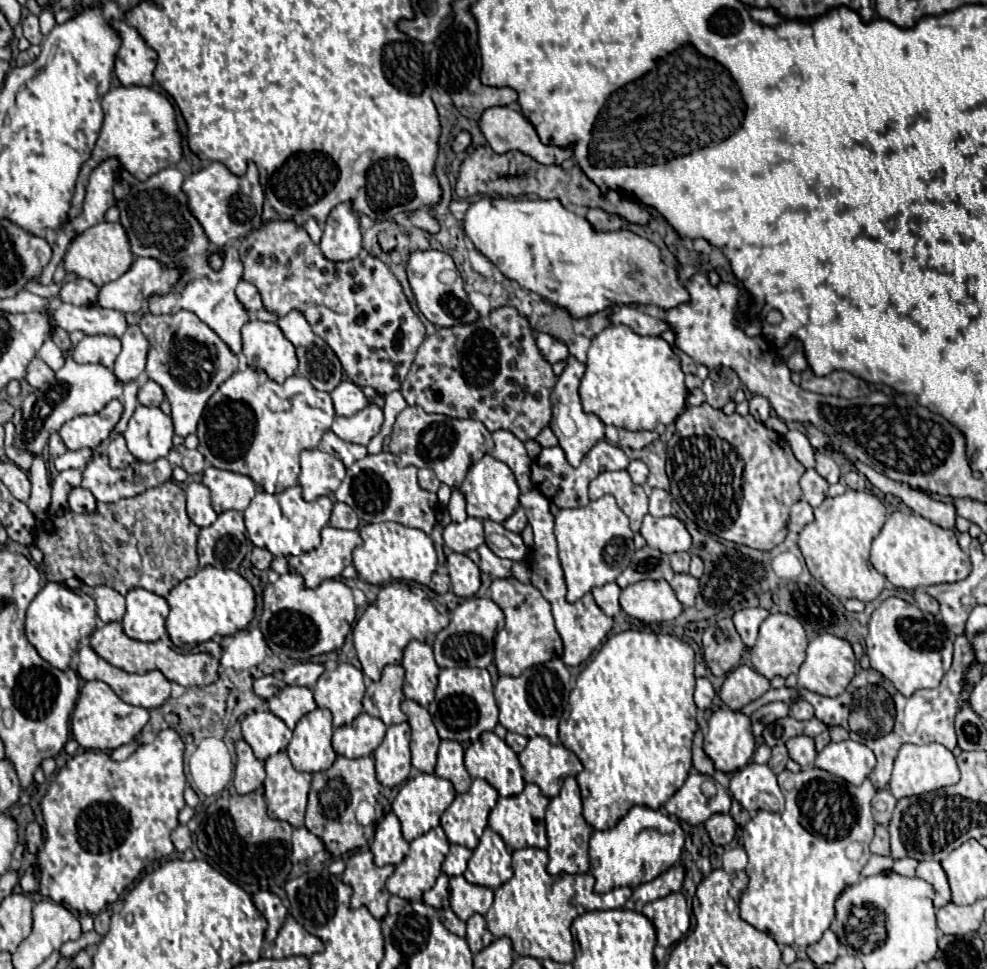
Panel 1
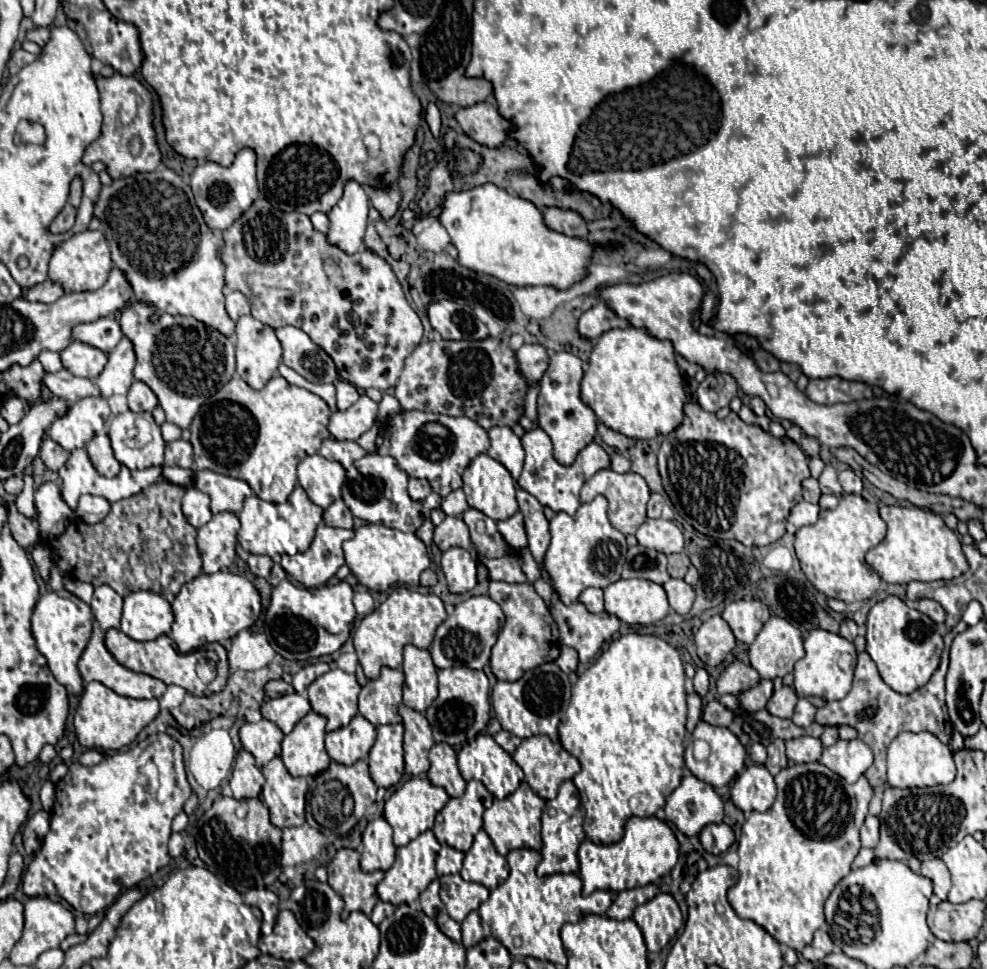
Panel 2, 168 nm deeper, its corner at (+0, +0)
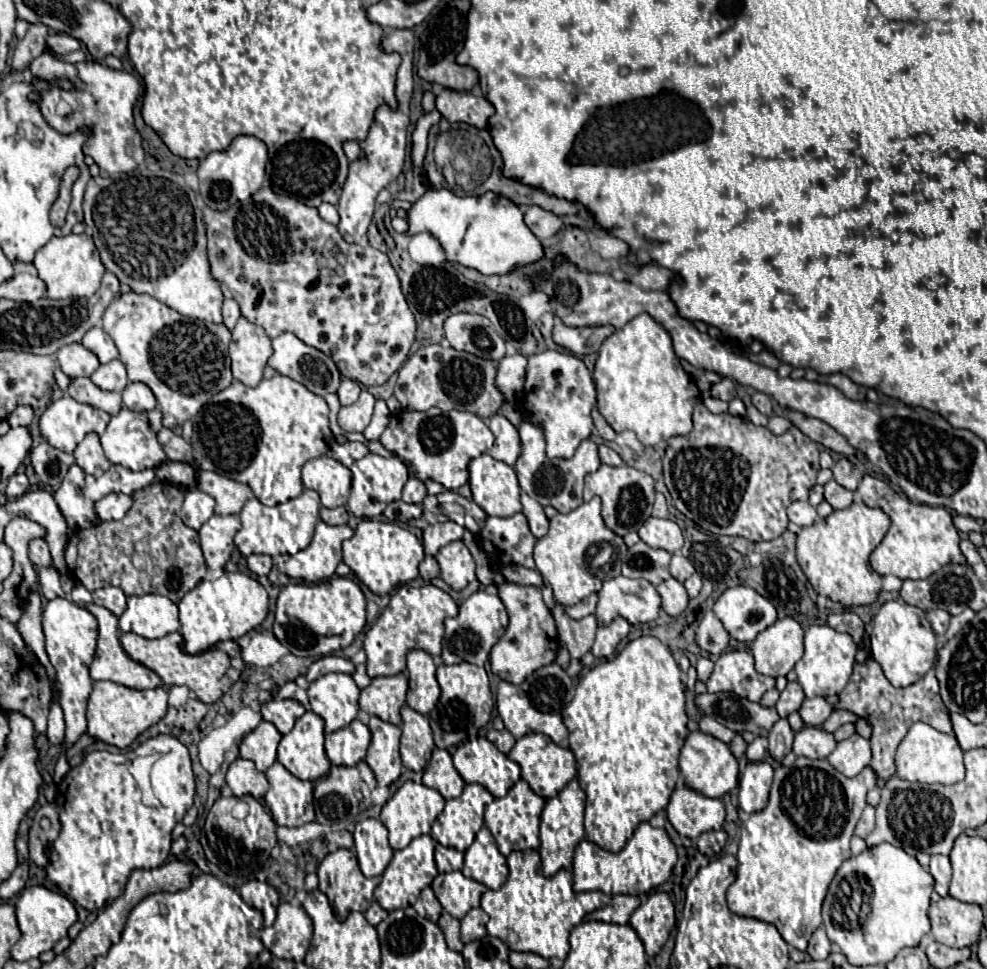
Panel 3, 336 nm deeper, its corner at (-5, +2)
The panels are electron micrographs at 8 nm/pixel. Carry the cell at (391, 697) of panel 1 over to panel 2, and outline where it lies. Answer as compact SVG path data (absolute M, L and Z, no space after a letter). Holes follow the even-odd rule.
M382 668L380 676L368 680L368 684L360 690L358 712L374 726L402 722L398 714L398 706L402 702L402 686L404 672L400 668Z

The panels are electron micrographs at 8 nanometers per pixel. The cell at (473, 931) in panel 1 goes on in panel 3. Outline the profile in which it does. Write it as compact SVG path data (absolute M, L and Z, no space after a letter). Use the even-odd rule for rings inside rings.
M471 908L461 920L461 940L467 944L477 938L483 938L487 934L485 924L487 924L487 914L483 912L483 908Z

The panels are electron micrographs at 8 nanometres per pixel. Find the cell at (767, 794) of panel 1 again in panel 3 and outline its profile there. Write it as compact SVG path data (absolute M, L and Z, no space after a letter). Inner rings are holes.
M749 762L739 780L739 808L757 812L767 806L769 788L773 782L773 768L767 762Z

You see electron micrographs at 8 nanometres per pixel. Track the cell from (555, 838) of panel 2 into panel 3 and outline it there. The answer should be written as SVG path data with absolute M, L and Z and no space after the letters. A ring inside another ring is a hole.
M571 780L555 798L547 800L541 814L541 848L539 848L545 876L553 876L559 870L573 868L573 852L577 844L585 838L583 814L585 814L585 792L581 790L577 780Z

